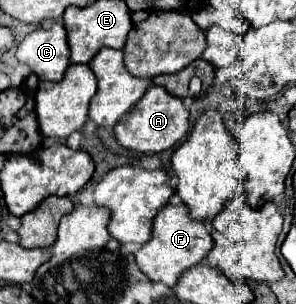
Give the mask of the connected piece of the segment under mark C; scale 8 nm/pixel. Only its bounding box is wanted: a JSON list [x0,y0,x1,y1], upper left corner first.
[16,22,70,82]

